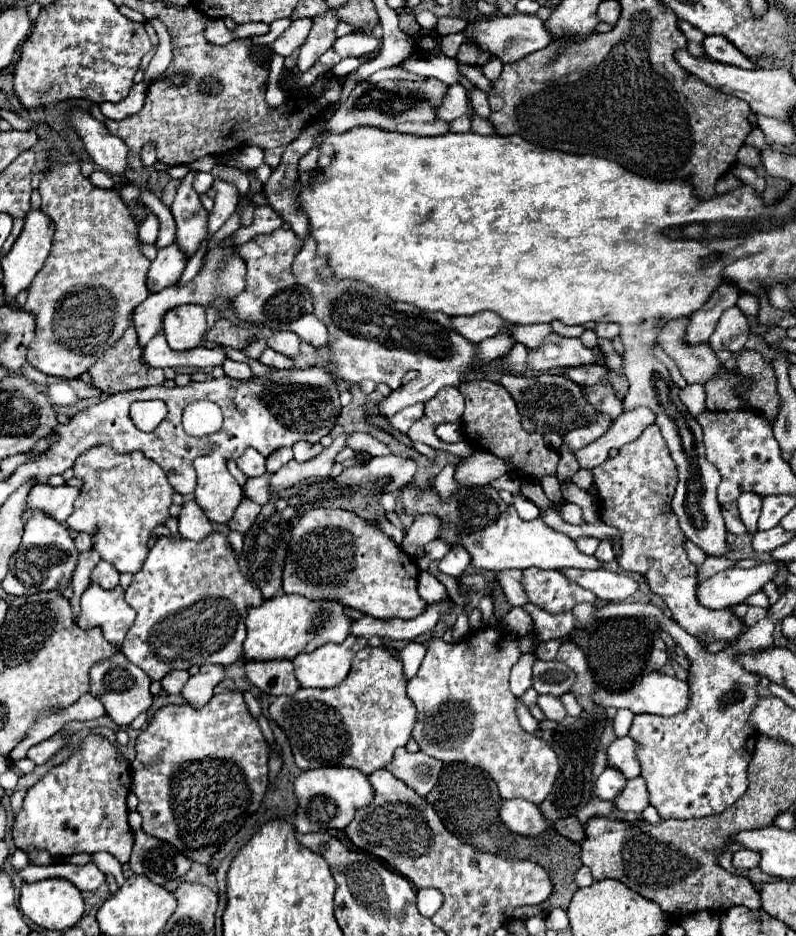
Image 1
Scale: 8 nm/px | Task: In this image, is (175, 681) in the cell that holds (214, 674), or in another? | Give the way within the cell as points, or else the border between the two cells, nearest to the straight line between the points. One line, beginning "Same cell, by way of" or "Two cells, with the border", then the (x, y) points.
Two cells, with the border (180, 693), (183, 690), (183, 687), (185, 687), (186, 682), (189, 680), (190, 676)

